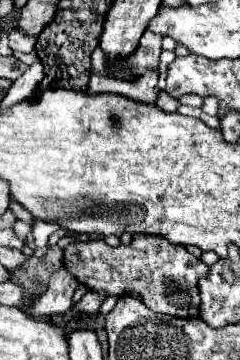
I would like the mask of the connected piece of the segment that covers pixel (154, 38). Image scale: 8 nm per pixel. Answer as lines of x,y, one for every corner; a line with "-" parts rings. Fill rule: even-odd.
146,31
142,35
138,51
134,51
134,55
130,55
130,59
128,59
134,77
140,77
146,69
156,69
158,67
158,57
160,57
160,51
162,51
160,43
162,43
160,33

